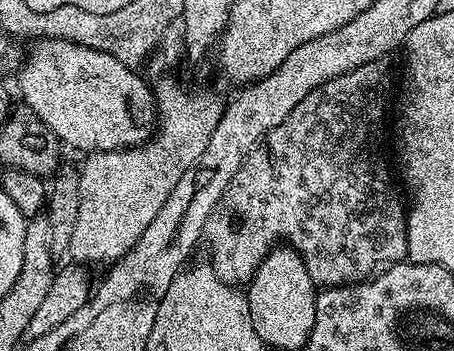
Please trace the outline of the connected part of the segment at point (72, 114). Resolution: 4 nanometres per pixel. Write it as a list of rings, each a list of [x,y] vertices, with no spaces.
[[[58,38],[40,39],[35,42],[37,45],[28,53],[28,58],[19,66],[20,69],[20,93],[24,96],[23,104],[27,108],[34,111],[34,115],[38,115],[38,119],[42,119],[42,123],[46,123],[46,127],[50,127],[50,131],[54,131],[54,135],[65,146],[68,145],[72,149],[81,149],[81,154],[105,153],[106,151],[114,151],[115,149],[132,149],[135,145],[143,145],[145,141],[151,138],[157,124],[158,114],[156,112],[156,99],[150,85],[147,85],[142,78],[139,77],[137,70],[131,65],[123,65],[113,54],[107,53],[102,49],[95,49],[88,44],[75,40],[60,40]]]

